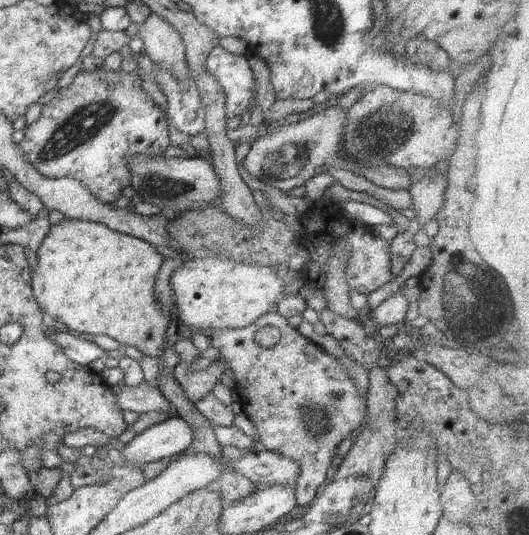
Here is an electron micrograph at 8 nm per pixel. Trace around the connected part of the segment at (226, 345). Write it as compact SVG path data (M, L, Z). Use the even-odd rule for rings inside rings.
M276 310L263 314L244 328L207 328L203 333L212 339L214 348L220 349L221 360L226 361L234 372L234 392L238 398L244 398L244 403L241 403L243 412L254 423L256 438L262 448L300 465L300 476L294 484L297 504L313 503L328 483L326 470L336 456L338 445L360 427L367 413L365 398L358 393L348 369L320 345L304 337L298 328L290 326L287 318ZM264 326L275 326L281 332L279 341L269 348L263 348L254 341L256 332Z

